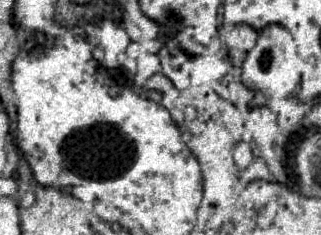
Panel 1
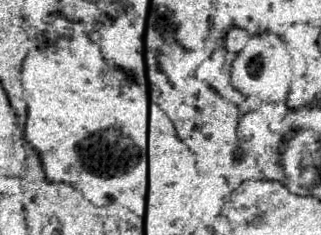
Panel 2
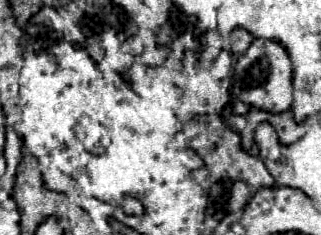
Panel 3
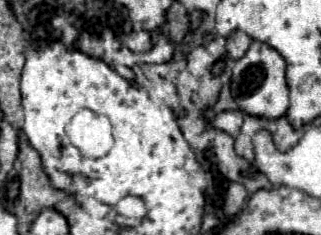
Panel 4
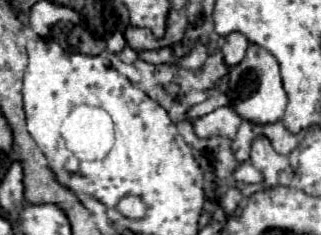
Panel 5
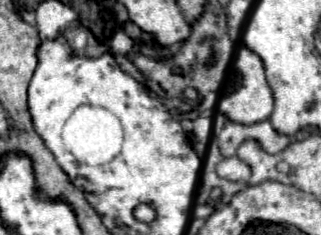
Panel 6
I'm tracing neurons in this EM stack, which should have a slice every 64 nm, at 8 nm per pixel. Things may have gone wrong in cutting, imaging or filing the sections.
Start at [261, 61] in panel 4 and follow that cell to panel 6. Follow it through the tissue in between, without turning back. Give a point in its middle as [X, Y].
[240, 92]

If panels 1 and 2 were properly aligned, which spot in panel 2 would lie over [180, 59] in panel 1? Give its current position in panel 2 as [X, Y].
[169, 59]

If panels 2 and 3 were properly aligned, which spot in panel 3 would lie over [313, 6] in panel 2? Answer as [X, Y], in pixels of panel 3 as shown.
[319, 6]

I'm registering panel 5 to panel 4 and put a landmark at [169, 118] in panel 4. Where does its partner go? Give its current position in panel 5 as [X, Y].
[169, 118]

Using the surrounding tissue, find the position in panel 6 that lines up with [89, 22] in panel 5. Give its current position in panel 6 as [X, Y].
[93, 24]

